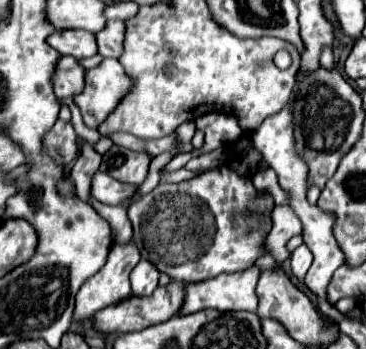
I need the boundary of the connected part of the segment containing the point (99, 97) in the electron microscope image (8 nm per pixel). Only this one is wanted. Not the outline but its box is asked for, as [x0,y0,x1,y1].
[73,59,131,129]

